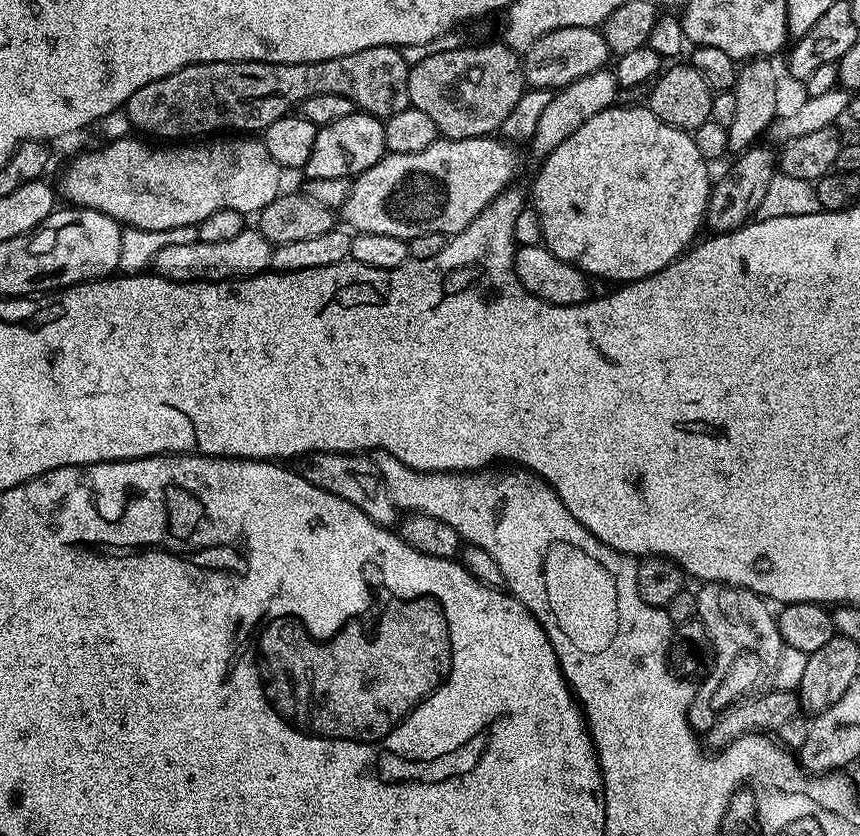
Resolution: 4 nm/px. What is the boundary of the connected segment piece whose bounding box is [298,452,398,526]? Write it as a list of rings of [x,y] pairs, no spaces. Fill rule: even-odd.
[[[312,452],[303,457],[302,466],[298,471],[318,490],[326,490],[362,510],[366,518],[376,524],[392,526],[397,523],[398,509],[394,498],[390,498],[390,490],[386,490],[386,482],[382,482],[382,473],[373,462],[371,455],[357,454],[355,452]]]

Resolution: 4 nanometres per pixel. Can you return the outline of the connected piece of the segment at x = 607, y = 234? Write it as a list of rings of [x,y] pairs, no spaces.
[[[613,106],[594,114],[594,118],[582,122],[582,126],[578,126],[578,130],[574,130],[574,134],[570,134],[570,138],[562,142],[562,146],[547,153],[543,160],[544,165],[537,170],[536,181],[532,184],[532,196],[530,192],[531,207],[536,209],[538,218],[542,222],[543,245],[558,258],[562,258],[562,262],[570,262],[576,268],[582,269],[589,277],[601,276],[604,280],[616,280],[612,282],[646,278],[662,270],[667,264],[679,260],[689,245],[697,239],[696,231],[700,227],[702,229],[705,227],[708,198],[712,195],[714,187],[713,181],[711,179],[708,181],[709,161],[704,160],[702,154],[698,154],[698,146],[692,141],[689,133],[662,122],[647,106]]]

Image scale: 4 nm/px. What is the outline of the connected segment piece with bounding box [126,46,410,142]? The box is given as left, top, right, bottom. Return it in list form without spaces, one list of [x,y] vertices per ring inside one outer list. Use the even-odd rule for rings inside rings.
[[[370,46],[366,50],[358,50],[354,54],[346,54],[338,58],[330,58],[329,60],[319,60],[318,62],[310,62],[309,64],[267,64],[261,60],[231,60],[230,62],[210,62],[209,64],[191,64],[182,70],[178,70],[174,74],[170,74],[167,78],[158,78],[158,82],[150,82],[146,86],[142,86],[142,90],[134,90],[134,94],[130,94],[126,105],[126,113],[128,112],[128,120],[137,128],[140,133],[148,138],[156,138],[152,136],[161,136],[161,141],[176,142],[179,136],[188,136],[184,138],[200,138],[204,132],[204,128],[236,128],[240,134],[260,134],[265,128],[270,127],[274,122],[278,122],[278,118],[289,115],[306,98],[310,98],[314,94],[342,94],[346,98],[350,98],[350,102],[354,102],[357,109],[362,112],[369,112],[372,116],[387,118],[398,114],[402,110],[409,108],[408,99],[410,98],[410,82],[408,81],[409,64],[406,62],[403,51],[396,46]]]

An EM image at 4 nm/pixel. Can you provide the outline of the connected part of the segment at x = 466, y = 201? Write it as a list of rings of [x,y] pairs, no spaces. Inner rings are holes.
[[[479,136],[465,140],[437,138],[426,150],[418,150],[418,154],[388,152],[370,170],[352,180],[352,189],[342,209],[347,227],[356,232],[390,234],[407,241],[427,232],[461,232],[515,181],[512,179],[516,176],[516,156],[507,147],[511,148],[503,139]]]

